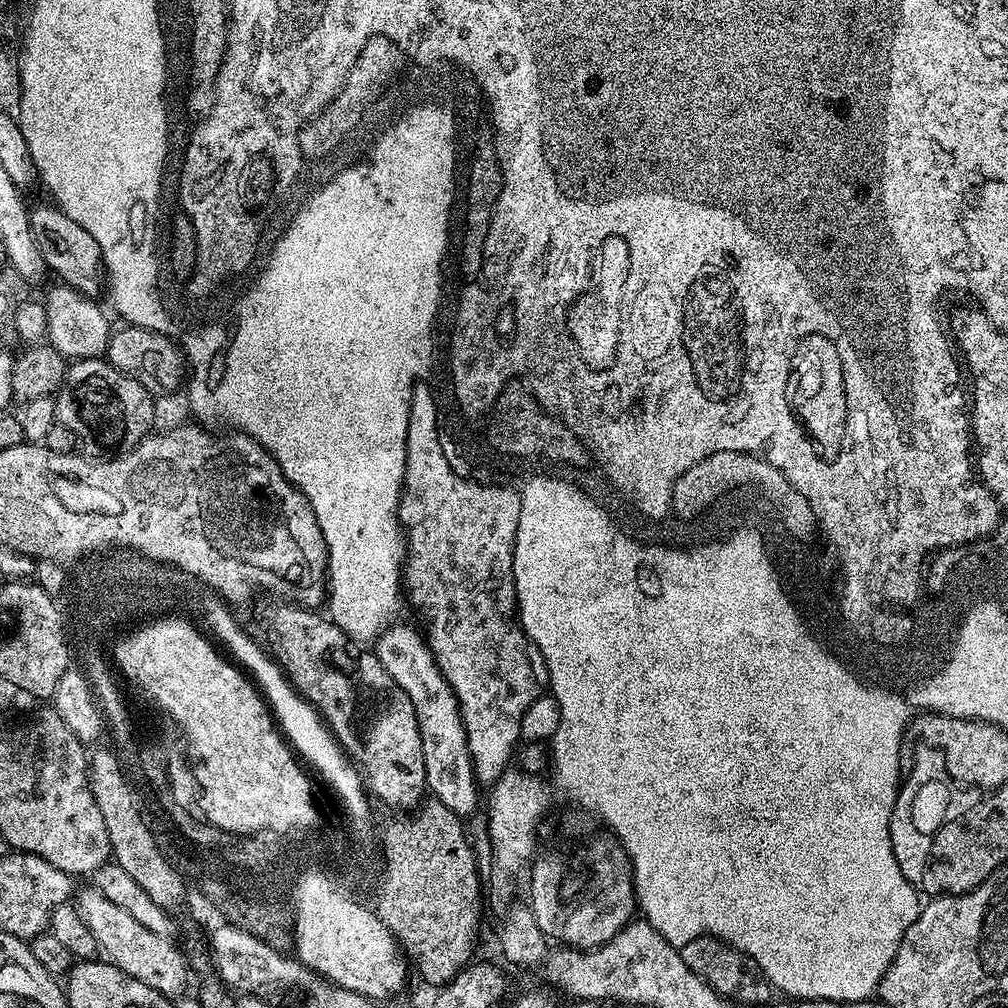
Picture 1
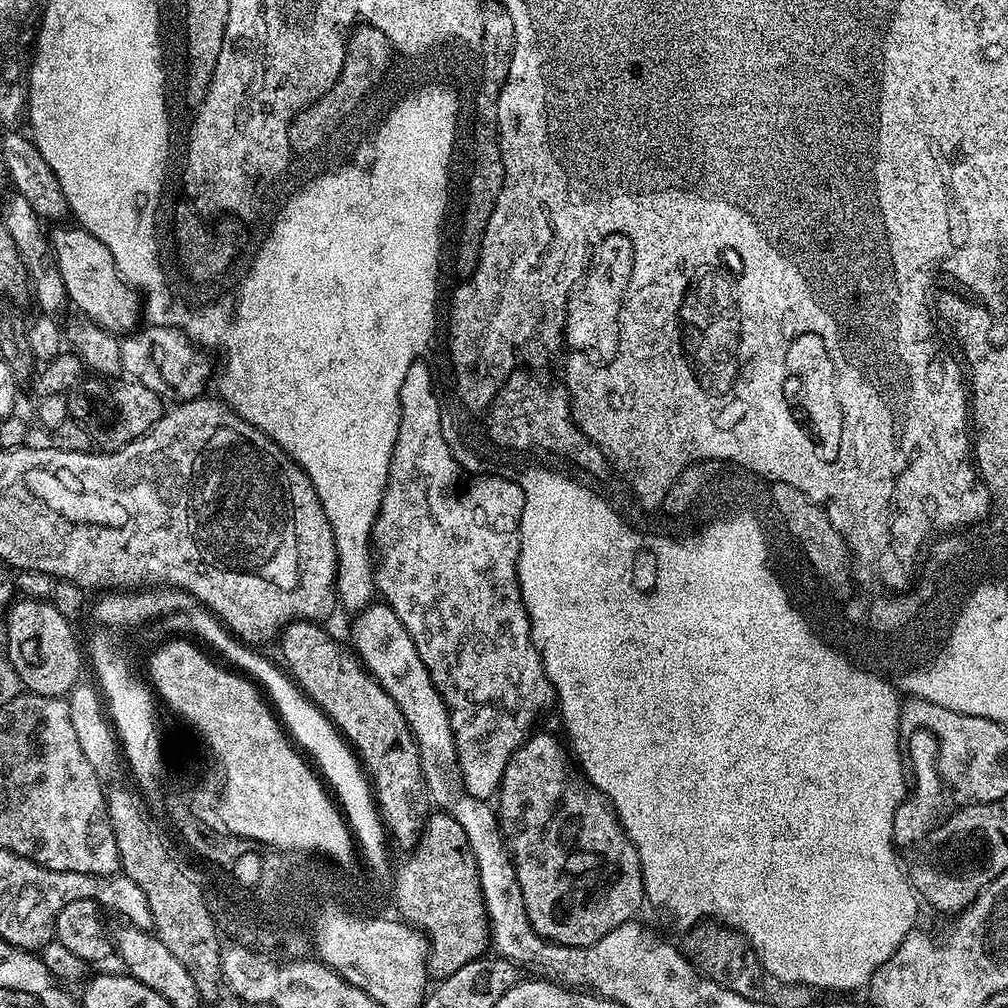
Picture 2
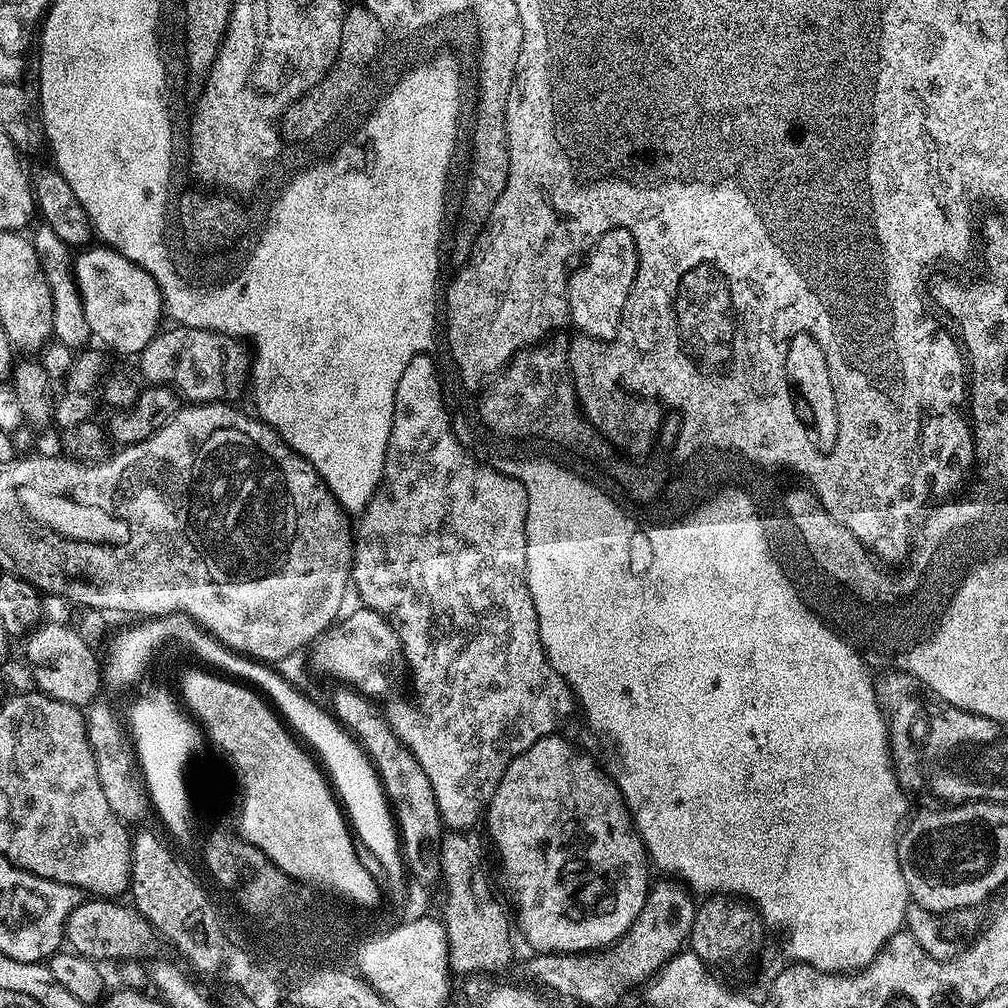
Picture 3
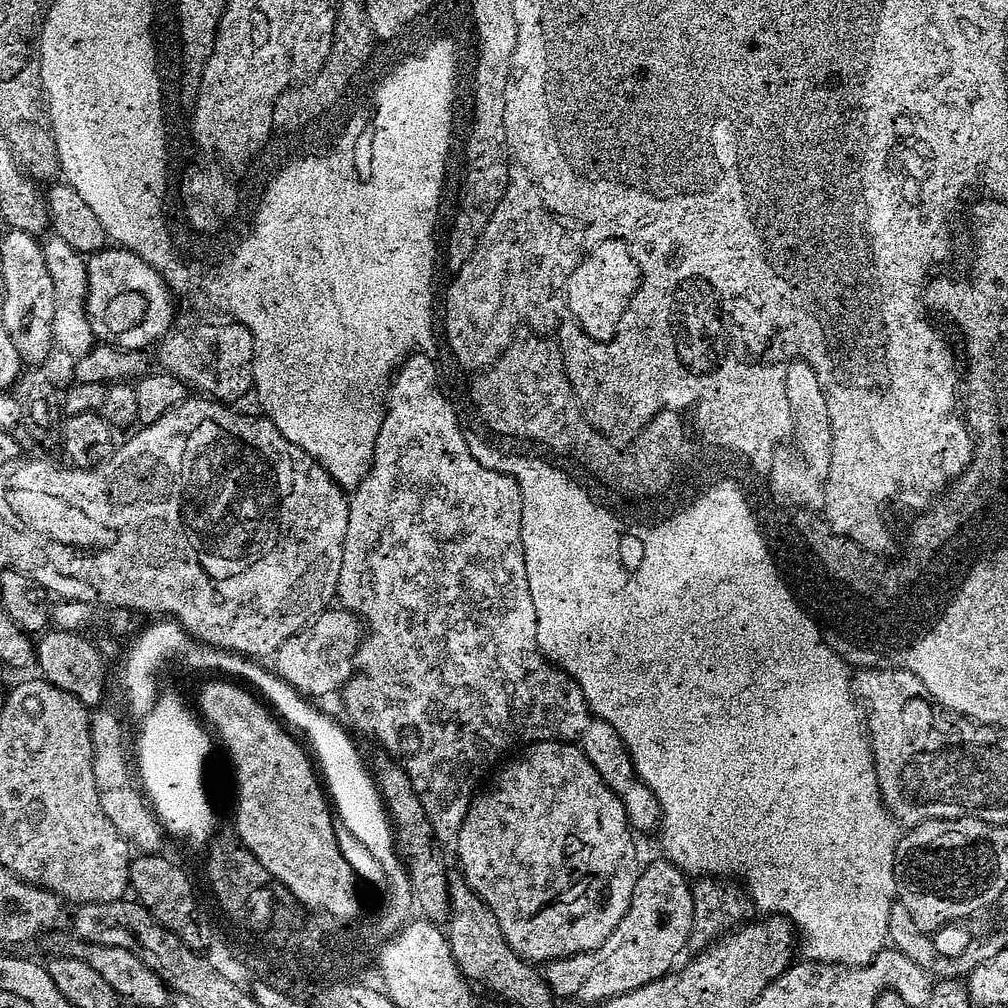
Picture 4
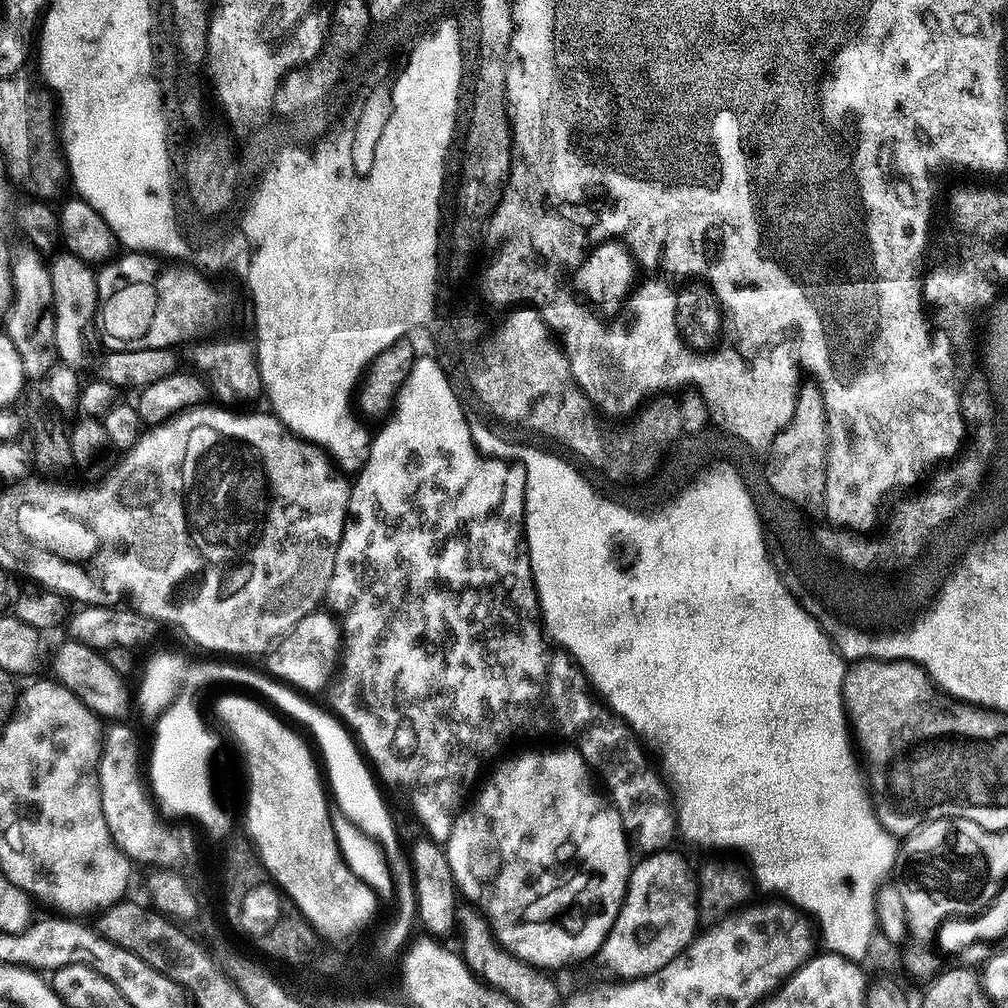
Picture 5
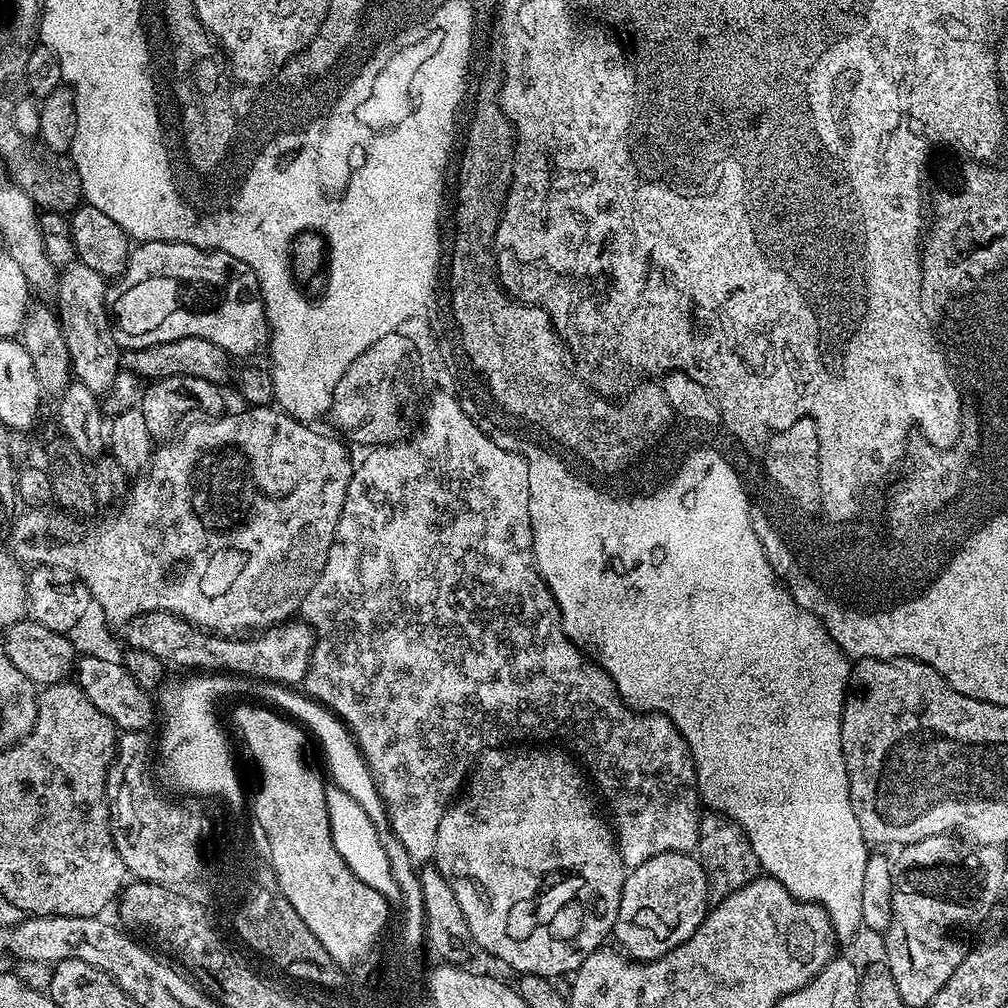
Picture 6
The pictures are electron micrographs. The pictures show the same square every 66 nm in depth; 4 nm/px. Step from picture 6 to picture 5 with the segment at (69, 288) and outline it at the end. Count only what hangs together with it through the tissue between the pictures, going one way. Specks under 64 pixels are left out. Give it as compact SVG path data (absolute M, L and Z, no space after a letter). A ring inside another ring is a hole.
M63 254L49 267L53 282L53 302L56 314L57 357L65 365L82 370L88 364L88 331L94 328L98 316L100 298L96 289L96 272L82 258Z

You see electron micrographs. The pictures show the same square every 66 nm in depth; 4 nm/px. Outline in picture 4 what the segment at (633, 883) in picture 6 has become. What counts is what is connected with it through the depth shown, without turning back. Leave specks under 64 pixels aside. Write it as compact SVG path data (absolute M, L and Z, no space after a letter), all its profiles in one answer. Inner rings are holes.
M657 858L653 864L648 864L639 869L636 877L636 885L632 890L632 897L630 898L630 906L626 910L626 914L622 918L622 922L618 922L618 926L614 926L614 930L610 934L610 938L606 938L606 942L602 942L602 946L592 949L590 952L576 952L573 956L562 956L558 960L549 960L543 965L542 971L544 974L544 981L550 986L553 997L560 998L560 996L577 996L584 1004L592 1004L592 1006L599 1005L602 1000L609 1000L611 996L621 996L634 988L640 988L643 984L649 984L654 980L659 980L661 976L667 976L669 972L673 971L676 959L680 956L680 951L688 944L688 939L693 939L694 933L692 930L692 923L694 922L694 902L692 901L692 884L689 877L677 864L672 864L663 858Z

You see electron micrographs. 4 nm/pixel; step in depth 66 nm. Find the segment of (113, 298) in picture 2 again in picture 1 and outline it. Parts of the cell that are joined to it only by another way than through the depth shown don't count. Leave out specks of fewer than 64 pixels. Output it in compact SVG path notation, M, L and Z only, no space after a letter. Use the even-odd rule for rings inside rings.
M55 203L32 204L28 209L28 225L30 234L40 252L41 261L53 272L55 279L63 285L68 285L82 295L96 298L102 292L102 281L106 273L102 267L100 247L79 220L70 218L68 213L57 208Z

